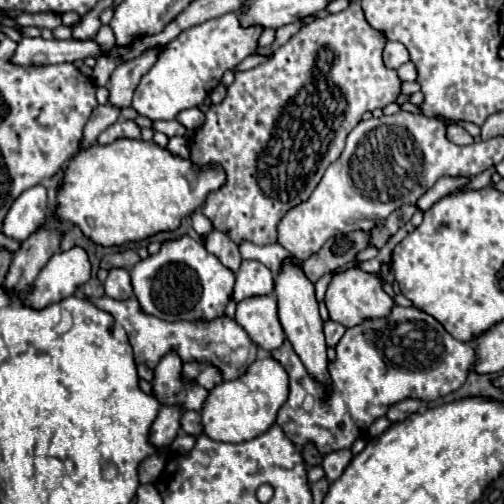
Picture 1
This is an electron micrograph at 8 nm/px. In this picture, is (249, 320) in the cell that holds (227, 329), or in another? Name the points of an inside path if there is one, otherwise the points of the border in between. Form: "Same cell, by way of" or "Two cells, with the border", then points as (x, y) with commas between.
Two cells, with the border (234, 318), (248, 333), (252, 342), (259, 347), (260, 352)

